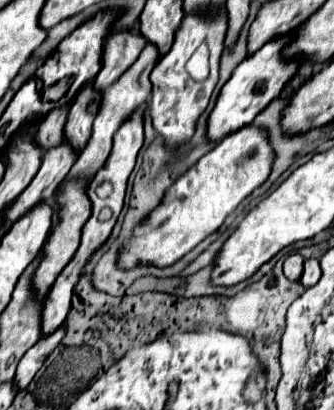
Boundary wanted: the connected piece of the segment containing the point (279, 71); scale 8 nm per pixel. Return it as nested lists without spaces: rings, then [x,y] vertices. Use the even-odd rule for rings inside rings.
[[[281,36],[277,40],[271,40],[261,50],[257,50],[253,56],[247,56],[231,74],[231,78],[225,82],[225,86],[219,92],[217,104],[207,120],[207,138],[211,142],[221,142],[225,136],[241,130],[243,126],[249,126],[255,116],[273,100],[279,96],[285,82],[295,74],[299,68],[299,62],[283,62],[281,60],[281,48],[289,44],[289,36]]]

